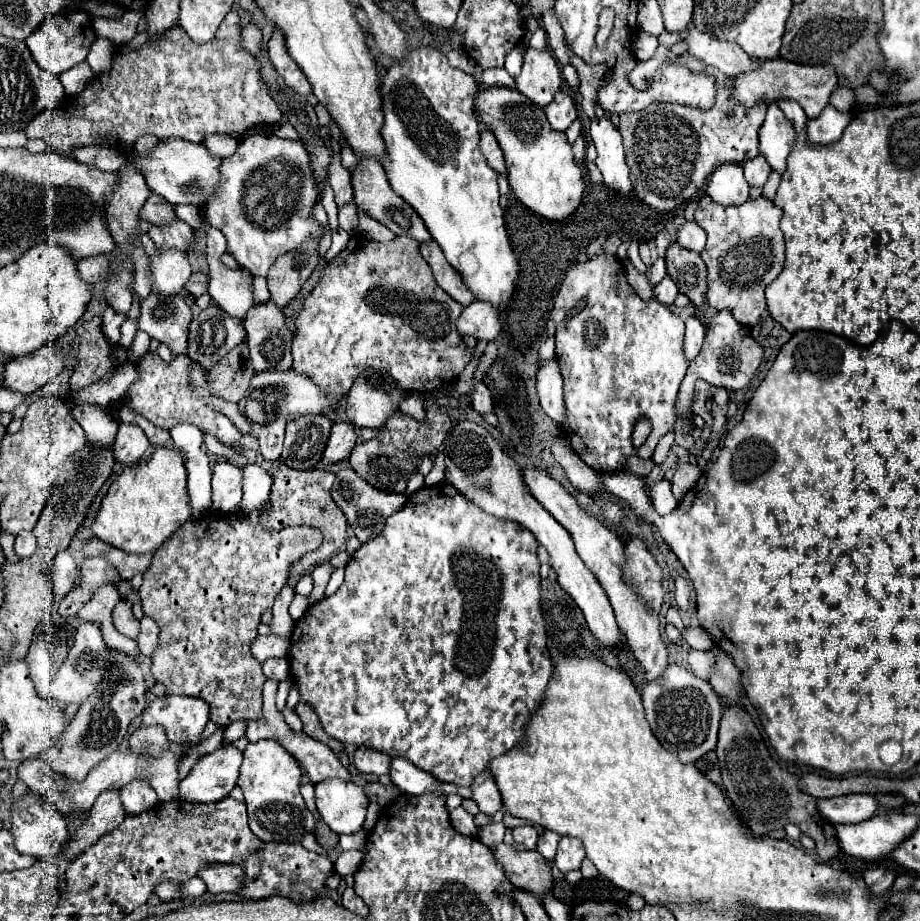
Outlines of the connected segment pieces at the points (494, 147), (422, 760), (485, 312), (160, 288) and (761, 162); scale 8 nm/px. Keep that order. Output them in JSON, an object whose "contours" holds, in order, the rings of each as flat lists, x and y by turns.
{"contours":[[[485,130,481,134,481,152,487,158,487,164,497,170,497,172,505,172,505,158,503,158,503,150,495,138,495,134,491,130]],[[441,482,435,486,425,486,409,496,407,504,387,518,383,532,353,552,345,566,345,582,341,584,341,588,333,596,323,598,321,602,317,602,317,606,309,608,307,614,299,620,299,626,295,624,293,628,291,672,299,686,301,700,313,706,325,732,343,744,367,744,375,750,387,752,389,756,403,756,417,768,433,774,433,778,437,778,439,782,449,782,455,786,471,786,473,778,481,770,485,770,493,758,519,746,525,738,529,718,537,712,545,698,553,672,551,654,547,650,545,620,541,614,541,564,537,558,537,546,539,544,535,536,527,528,517,522,485,514,451,484]],[[475,300,459,316,457,328,463,336,473,334,477,340,485,340,485,342,495,340,497,334,501,332,499,312,495,306,491,306,491,302,477,302]],[[157,250,151,258,153,270,153,292,175,294,181,292,185,282,191,276,191,266,187,254,181,250]],[[761,154,749,162,743,164,745,170,745,178,749,182,749,186,763,186,771,174,771,166,767,164,765,158,761,158]]]}

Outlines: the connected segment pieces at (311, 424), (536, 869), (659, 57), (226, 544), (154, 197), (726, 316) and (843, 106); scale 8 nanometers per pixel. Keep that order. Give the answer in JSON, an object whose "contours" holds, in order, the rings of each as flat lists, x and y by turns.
{"contours":[[[307,414,289,422,285,430,283,462,295,470,317,468,323,458,331,424,333,422,327,416,315,414]],[[493,844,489,846,493,858,501,862,501,868,505,876,511,880,511,884,533,892,535,896,543,898,547,890,551,890,551,870,549,862,537,854,537,850,515,850,513,844]],[[657,46,657,50,655,50,655,54,649,58,649,60,645,60,645,62,639,62,635,68,633,68,633,72,631,72,631,84,635,86,635,88,647,88,647,82,653,78,653,74,655,74,655,70,669,58,669,56,673,56,673,52,671,52,671,48,667,48,667,46]],[[253,510,245,516,209,512,185,522,157,548,139,588,145,616,153,618,159,626,159,642,151,654,151,672,155,680,165,684,167,694,205,700,209,704,211,720,221,726,235,720,263,718,261,688,265,674,261,670,261,662,251,654,257,626,261,624,263,612,273,606,277,590,281,590,289,576,289,568,307,552,317,550,323,542,323,534,311,526,287,526,283,530,269,532,259,524,259,516,261,510]],[[151,194,143,208,141,208,141,220,149,222,149,224,171,224,177,218,175,214,175,206,165,202,165,198,161,198,159,194]],[[717,312,709,324,707,336,705,336,705,344,701,354,689,364,687,376,679,388,677,394,677,406,675,412,681,420,691,420,693,418,693,384,697,378,703,378,705,382,709,382,711,386,723,386,729,392,741,390,749,384,749,380,755,376,759,364,763,358,763,348,747,334,747,328,737,324,729,312]],[[837,88,835,94,831,96,831,106,835,106,837,110,849,112,855,108,855,92,851,88]]]}

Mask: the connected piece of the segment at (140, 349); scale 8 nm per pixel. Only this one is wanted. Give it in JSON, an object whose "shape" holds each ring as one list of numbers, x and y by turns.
{"shape":[[139,330,137,334,135,334,135,342,133,342,133,346,131,346,131,350,137,354,137,356,143,356,147,350,149,350,149,334,145,334,143,330]]}

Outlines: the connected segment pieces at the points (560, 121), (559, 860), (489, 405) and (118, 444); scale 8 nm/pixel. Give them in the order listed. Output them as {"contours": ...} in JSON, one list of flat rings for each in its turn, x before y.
{"contours":[[[561,90,553,96,553,102,549,102,543,110,549,118,551,128,559,130,559,132,565,132,567,126,577,118,577,108,575,108,571,96]],[[563,836,559,842,559,850,555,856,555,864,561,872,569,872,569,870,577,870,581,866,581,860,585,858,585,848,581,844,579,838,571,838,571,836]],[[479,382,471,394,471,402,473,402,473,408,481,414,487,414,487,412,493,412,493,396,491,396,491,390]],[[121,424,119,426,119,432,117,432,115,444,113,444,117,462,121,462,125,466,137,464,143,458,147,448,149,448,149,440,137,424]]]}

